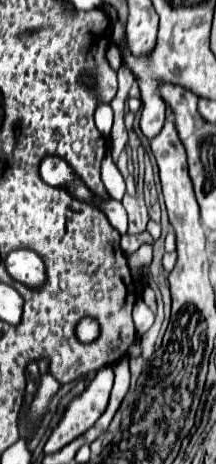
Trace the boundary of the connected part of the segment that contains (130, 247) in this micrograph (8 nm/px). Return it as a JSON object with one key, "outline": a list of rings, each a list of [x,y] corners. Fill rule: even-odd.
{"outline":[[[125,233],[125,235],[121,235],[121,249],[123,249],[125,253],[137,251],[143,243],[153,243],[153,241],[147,237],[147,233],[137,233],[137,235]]]}

